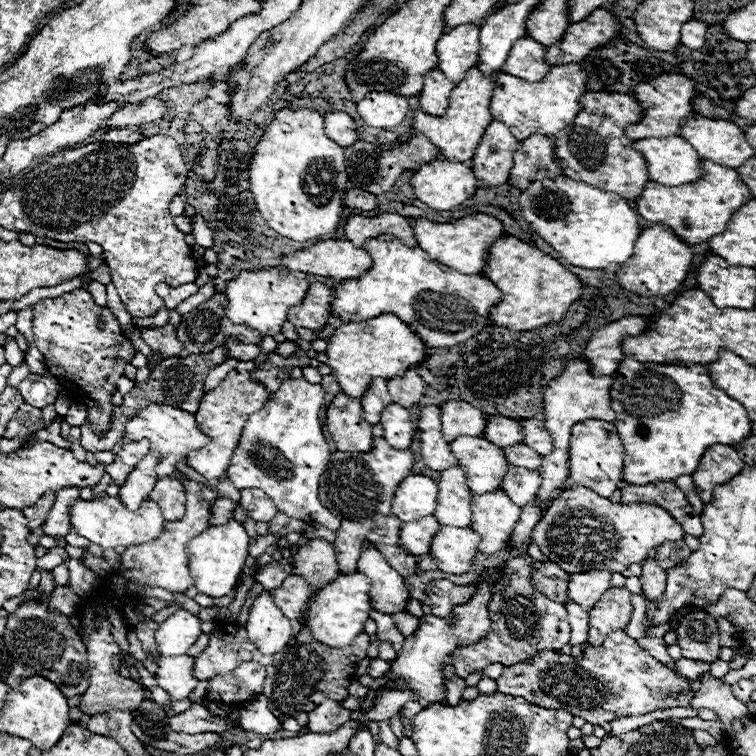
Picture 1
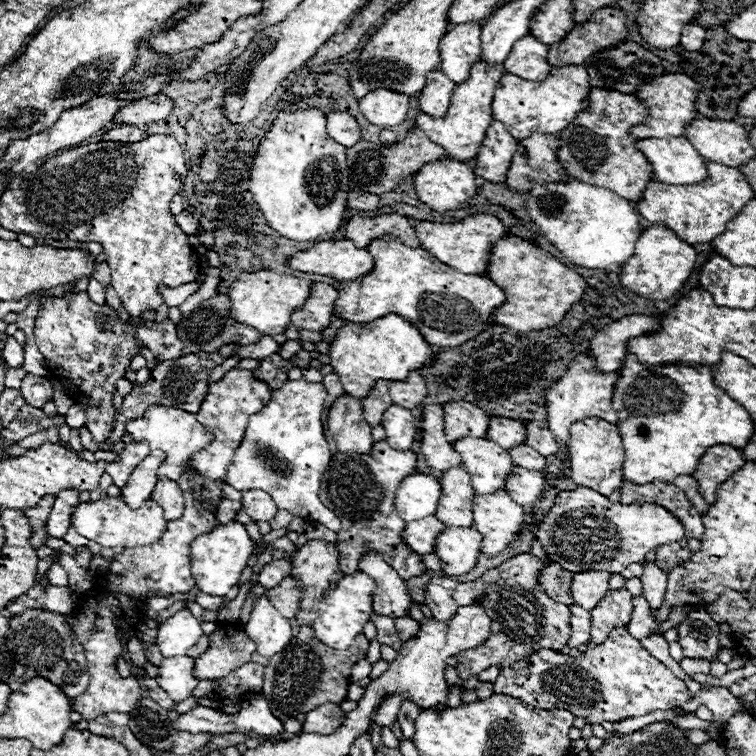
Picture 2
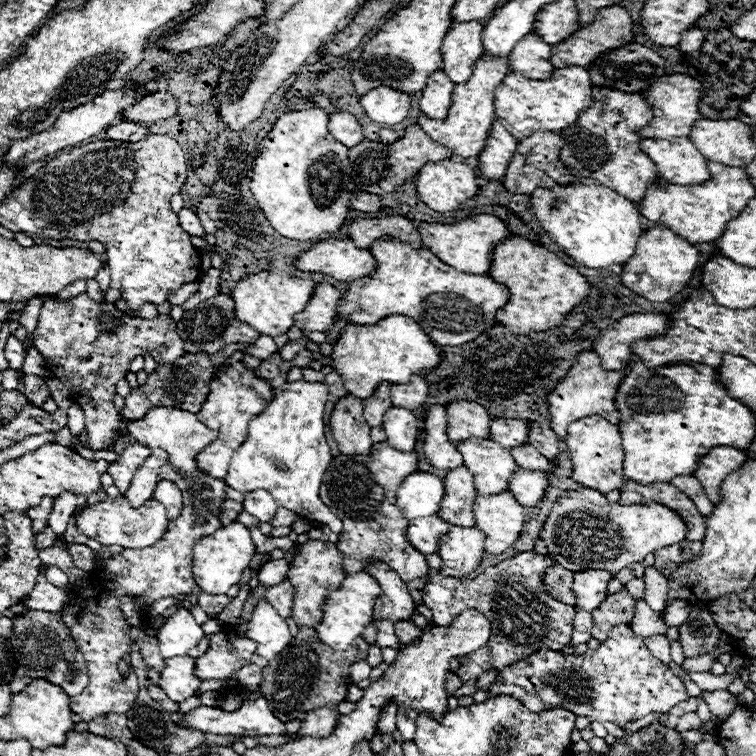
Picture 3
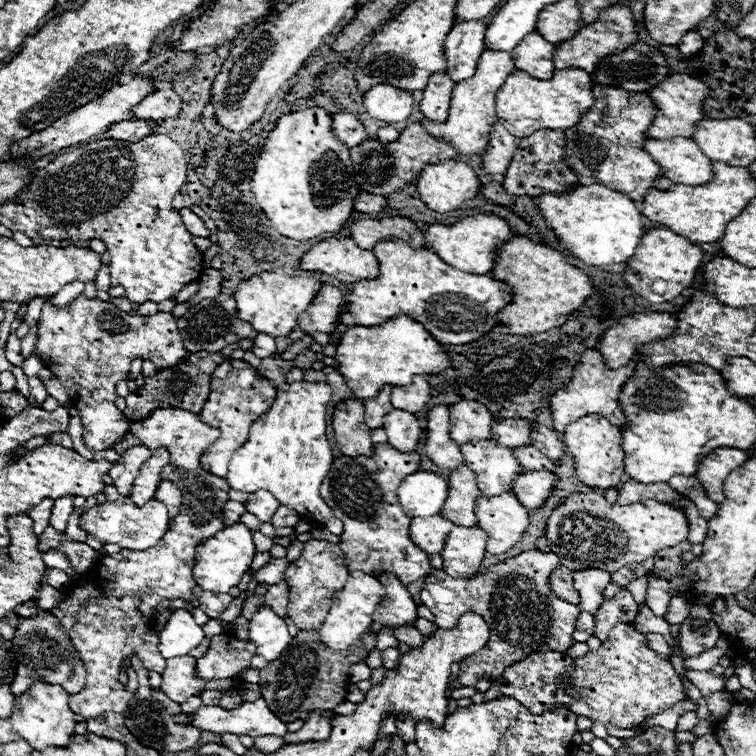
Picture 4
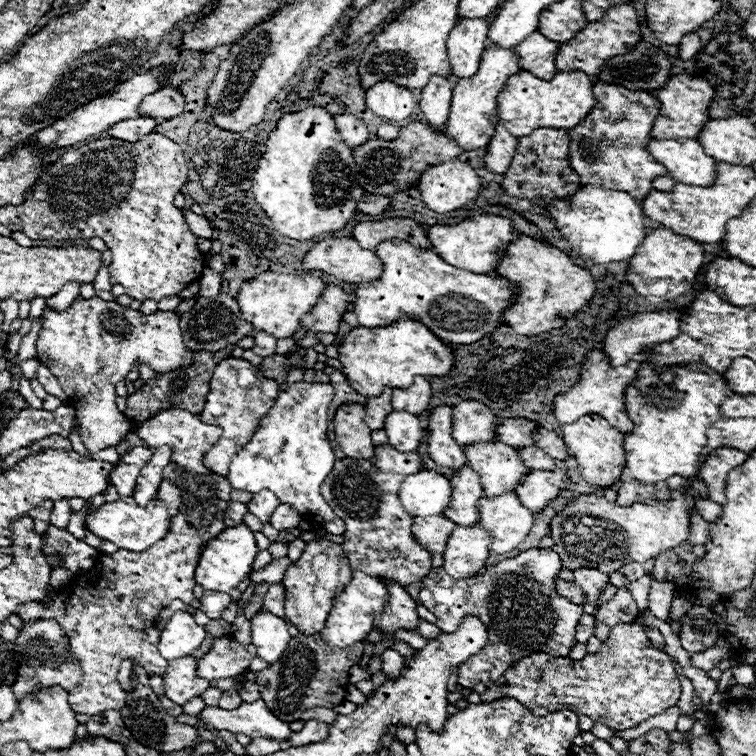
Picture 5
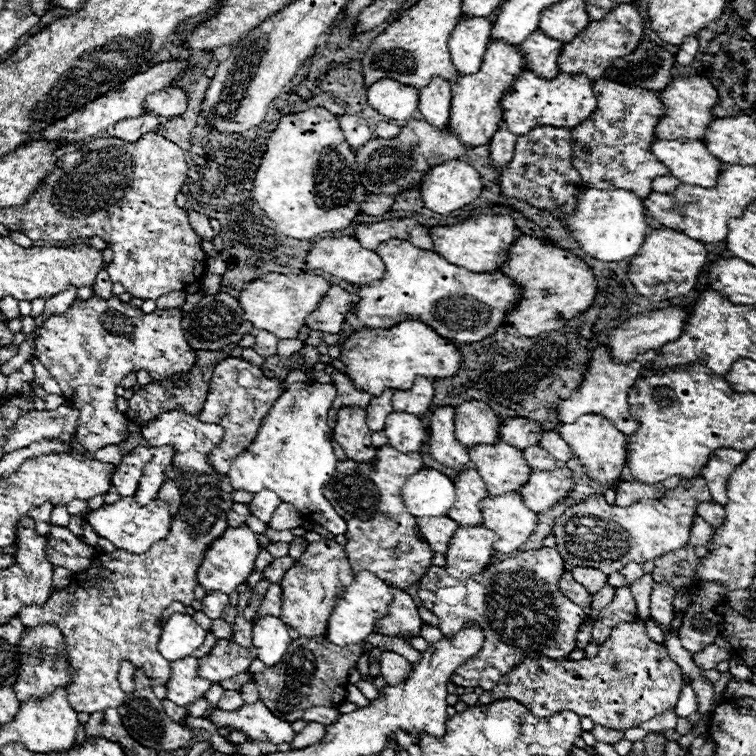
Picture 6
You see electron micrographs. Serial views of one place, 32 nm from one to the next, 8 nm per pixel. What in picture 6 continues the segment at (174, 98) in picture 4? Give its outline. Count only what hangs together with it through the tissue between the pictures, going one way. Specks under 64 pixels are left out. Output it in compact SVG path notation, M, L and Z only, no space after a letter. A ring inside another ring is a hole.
M166 88L166 92L156 92L146 102L148 112L158 114L162 118L174 118L186 112L188 106L188 94L182 88Z

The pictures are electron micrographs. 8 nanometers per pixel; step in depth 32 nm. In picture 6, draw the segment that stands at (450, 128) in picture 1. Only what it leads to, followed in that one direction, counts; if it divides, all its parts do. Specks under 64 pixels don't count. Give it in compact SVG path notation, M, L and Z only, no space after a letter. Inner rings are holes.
M492 42L486 50L486 64L482 64L482 72L474 76L464 76L452 86L452 110L450 110L450 126L456 128L458 138L468 146L488 144L494 130L502 124L502 96L512 88L516 76L526 70L526 60L518 44Z

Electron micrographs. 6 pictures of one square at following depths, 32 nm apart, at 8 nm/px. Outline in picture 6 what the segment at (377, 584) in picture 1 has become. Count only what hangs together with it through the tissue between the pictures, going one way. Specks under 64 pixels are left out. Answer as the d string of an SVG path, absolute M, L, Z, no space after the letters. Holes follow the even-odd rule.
M394 588L394 604L390 604L390 614L386 620L378 620L376 632L382 636L420 636L422 620L418 616L418 606L404 590Z

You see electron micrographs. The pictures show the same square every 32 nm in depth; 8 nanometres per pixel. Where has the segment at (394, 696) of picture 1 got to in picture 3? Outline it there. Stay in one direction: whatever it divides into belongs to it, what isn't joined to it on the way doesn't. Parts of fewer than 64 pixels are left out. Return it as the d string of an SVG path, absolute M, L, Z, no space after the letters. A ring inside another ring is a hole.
M390 704L382 712L382 720L378 722L378 728L380 728L380 734L386 734L386 732L392 734L396 730L396 704Z

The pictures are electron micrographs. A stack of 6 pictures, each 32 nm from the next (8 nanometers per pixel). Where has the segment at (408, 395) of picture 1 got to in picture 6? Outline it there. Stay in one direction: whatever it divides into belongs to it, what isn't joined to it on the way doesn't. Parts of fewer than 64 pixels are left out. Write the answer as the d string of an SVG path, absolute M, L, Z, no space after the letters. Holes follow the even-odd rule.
M418 376L410 390L394 390L394 410L422 416L430 410L434 398L434 386L428 378Z

